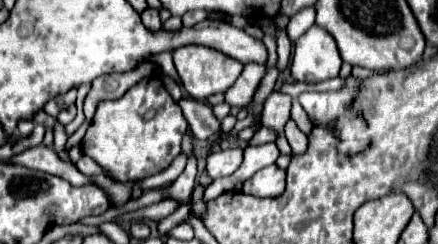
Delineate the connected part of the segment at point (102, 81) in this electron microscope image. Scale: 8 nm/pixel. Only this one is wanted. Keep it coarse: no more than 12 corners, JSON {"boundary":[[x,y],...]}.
{"boundary":[[140,64],[132,72],[100,76],[83,104],[91,121],[96,106],[118,100],[142,78],[158,72],[156,64]]}

